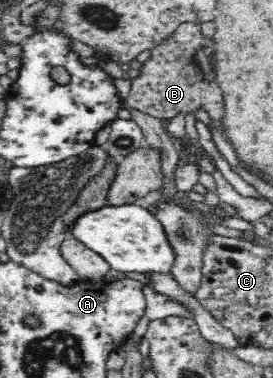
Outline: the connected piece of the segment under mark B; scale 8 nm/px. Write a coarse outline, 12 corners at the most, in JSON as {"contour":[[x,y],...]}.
{"contour":[[179,25],[125,103],[164,122],[223,115],[213,39]]}

